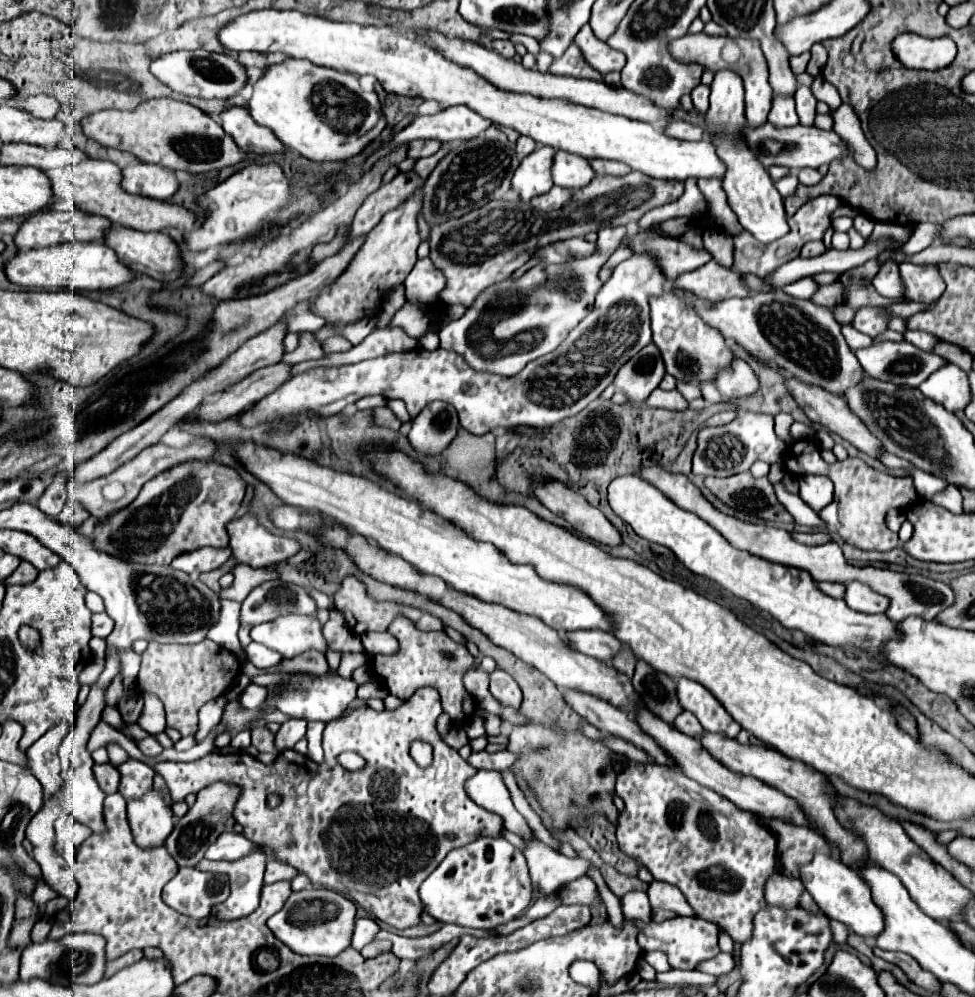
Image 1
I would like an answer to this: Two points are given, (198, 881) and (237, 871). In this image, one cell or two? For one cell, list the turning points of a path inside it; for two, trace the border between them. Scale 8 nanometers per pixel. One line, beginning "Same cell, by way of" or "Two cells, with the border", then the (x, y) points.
Two cells, with the border (195, 867), (203, 872), (224, 873), (229, 878), (232, 896), (225, 902), (214, 906), (211, 916)

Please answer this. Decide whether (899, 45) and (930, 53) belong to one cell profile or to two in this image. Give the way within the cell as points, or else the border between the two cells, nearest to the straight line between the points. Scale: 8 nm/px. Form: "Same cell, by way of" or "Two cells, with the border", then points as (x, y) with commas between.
Same cell, by way of (915, 49)

